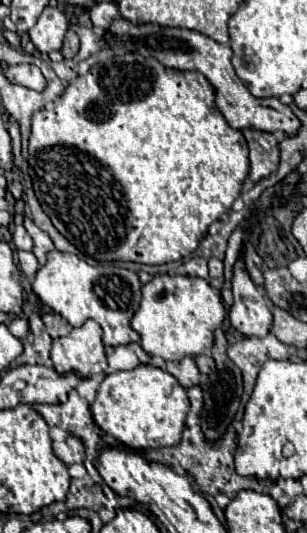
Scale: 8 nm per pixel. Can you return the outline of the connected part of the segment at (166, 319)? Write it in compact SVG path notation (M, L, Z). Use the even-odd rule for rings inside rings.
M155 275L143 285L139 311L131 319L131 327L141 335L141 347L149 355L159 355L165 361L179 361L189 355L209 353L213 333L225 321L221 295L201 277L187 275Z

